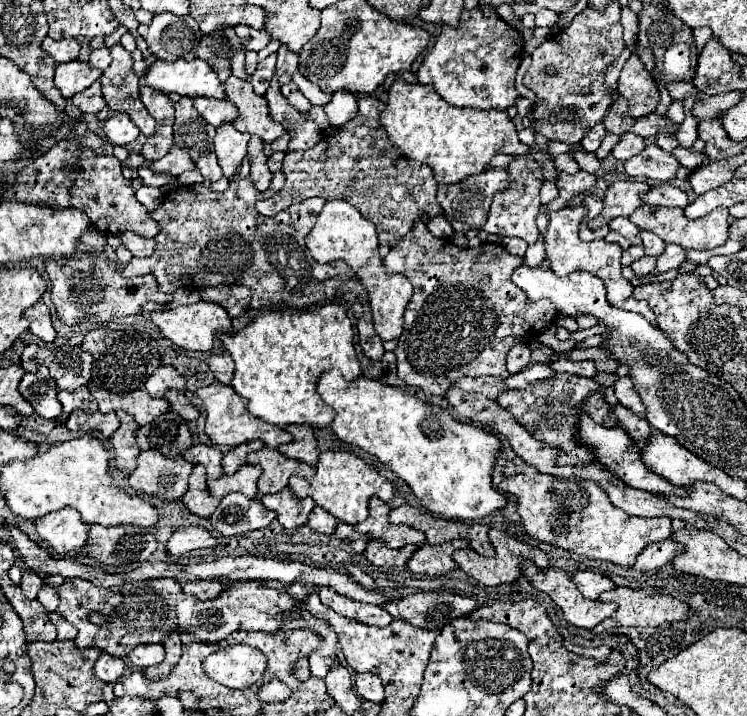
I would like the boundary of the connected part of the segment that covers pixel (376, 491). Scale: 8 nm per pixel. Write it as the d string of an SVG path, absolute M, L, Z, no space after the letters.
M322 452L316 464L314 478L290 478L288 488L296 494L296 498L310 496L316 506L322 506L326 512L346 524L358 524L366 520L368 500L372 496L380 496L384 502L392 498L392 484L352 452Z

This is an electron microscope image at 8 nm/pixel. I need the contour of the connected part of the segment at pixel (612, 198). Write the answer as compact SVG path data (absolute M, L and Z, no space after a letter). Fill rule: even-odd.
M638 180L612 182L604 194L604 208L602 208L600 216L590 220L590 224L588 224L590 230L606 226L612 218L630 216L638 206L642 206L640 194L644 194L648 190L650 190L650 186L646 182L638 182Z

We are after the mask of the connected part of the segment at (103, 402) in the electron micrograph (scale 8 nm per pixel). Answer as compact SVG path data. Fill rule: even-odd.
M94 386L90 392L96 398L100 412L124 410L134 416L138 426L150 424L156 416L160 416L168 410L168 402L164 398L152 398L152 396L148 396L148 392L144 388L126 392L126 394L116 394L116 392L106 392L106 390Z

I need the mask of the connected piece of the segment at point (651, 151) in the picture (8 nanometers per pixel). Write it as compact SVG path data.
M656 144L646 146L640 154L626 160L626 164L624 164L624 170L630 178L638 178L638 180L650 178L650 180L658 180L658 182L674 180L678 168L680 168L678 160Z

